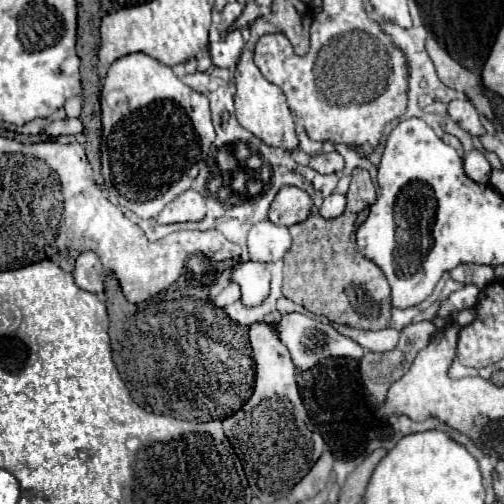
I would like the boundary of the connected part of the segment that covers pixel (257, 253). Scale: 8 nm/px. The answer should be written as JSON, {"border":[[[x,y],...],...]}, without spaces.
{"border":[[[265,220],[251,228],[247,246],[253,260],[275,262],[275,260],[281,260],[285,252],[291,248],[291,236],[285,226],[277,226]]]}

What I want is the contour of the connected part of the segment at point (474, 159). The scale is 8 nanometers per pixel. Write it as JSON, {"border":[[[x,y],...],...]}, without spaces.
{"border":[[[471,150],[471,152],[465,154],[463,168],[465,168],[465,174],[467,174],[473,182],[477,182],[477,184],[487,184],[487,182],[489,182],[491,164],[487,162],[487,158],[485,158],[479,150]]]}

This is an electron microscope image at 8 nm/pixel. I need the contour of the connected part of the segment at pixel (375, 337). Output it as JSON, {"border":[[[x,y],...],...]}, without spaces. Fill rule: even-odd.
{"border":[[[333,324],[334,328],[343,336],[355,340],[359,346],[363,346],[369,352],[387,352],[393,350],[397,346],[399,340],[399,332],[393,328],[385,328],[385,330],[357,330],[357,328],[347,328],[345,325]]]}

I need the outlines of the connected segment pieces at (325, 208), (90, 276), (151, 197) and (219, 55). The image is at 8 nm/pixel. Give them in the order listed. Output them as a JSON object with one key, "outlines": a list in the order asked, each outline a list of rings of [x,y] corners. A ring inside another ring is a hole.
{"outlines":[[[[331,194],[323,200],[319,214],[323,218],[337,218],[337,216],[341,216],[343,210],[345,210],[345,196],[343,194]]],[[[81,252],[77,256],[73,278],[75,278],[77,286],[87,292],[95,292],[95,294],[103,292],[105,272],[103,272],[101,260],[97,258],[95,252]]],[[[141,52],[127,54],[111,64],[101,88],[101,120],[101,168],[105,186],[123,208],[135,212],[139,218],[157,218],[173,198],[191,188],[215,140],[207,98],[185,86],[169,66]]],[[[233,30],[229,34],[225,34],[219,42],[211,42],[209,44],[209,54],[213,60],[213,66],[219,68],[231,68],[243,50],[243,34],[241,30]]]]}

